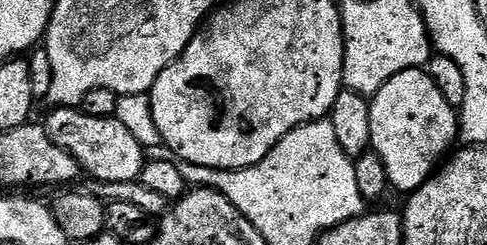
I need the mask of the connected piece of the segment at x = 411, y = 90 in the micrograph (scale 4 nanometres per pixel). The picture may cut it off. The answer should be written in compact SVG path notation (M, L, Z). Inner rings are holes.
M421 68L406 70L397 76L393 76L374 94L370 99L370 104L370 149L381 160L381 164L387 173L390 189L392 191L394 189L400 190L400 195L406 196L414 192L421 184L425 184L427 179L436 173L437 167L444 161L445 155L456 145L456 143L454 144L455 133L458 130L460 133L461 130L461 122L457 117L456 107L447 103L445 96L441 96L435 81Z

